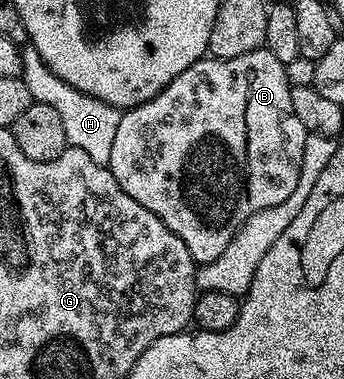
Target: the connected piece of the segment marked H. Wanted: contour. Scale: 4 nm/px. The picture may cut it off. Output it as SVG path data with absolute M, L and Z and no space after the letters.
M25 45L21 49L23 68L21 78L30 90L33 101L48 103L61 117L65 125L67 142L69 146L82 149L96 164L107 166L110 160L111 147L114 144L115 133L118 130L118 120L121 111L96 97L78 92L70 84L66 84L58 75L41 60L38 50L32 45Z

